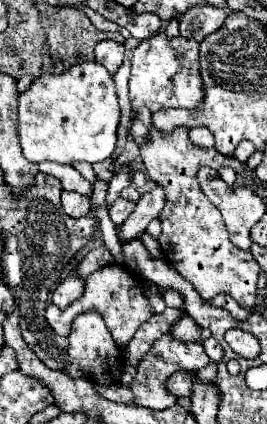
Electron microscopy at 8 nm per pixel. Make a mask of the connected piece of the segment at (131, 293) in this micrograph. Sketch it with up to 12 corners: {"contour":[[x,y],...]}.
{"contour":[[110,265],[86,277],[68,309],[46,307],[46,321],[68,337],[84,311],[98,311],[126,347],[154,315],[142,279]]}

